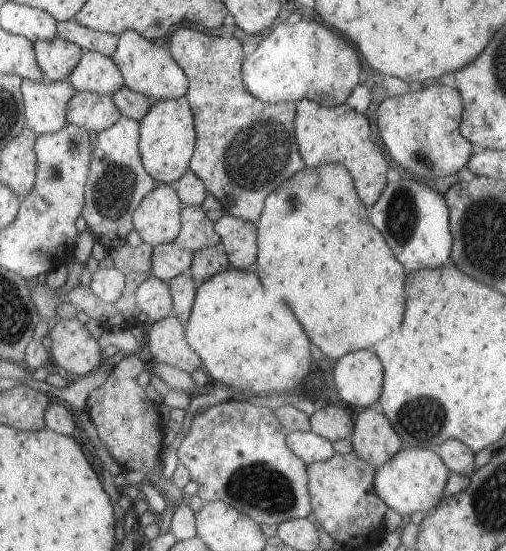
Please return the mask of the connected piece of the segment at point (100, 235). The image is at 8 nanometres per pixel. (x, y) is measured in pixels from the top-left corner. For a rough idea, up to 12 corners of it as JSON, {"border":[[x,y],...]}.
{"border":[[139,122],[97,133],[80,215],[108,250],[157,184],[142,166]]}

